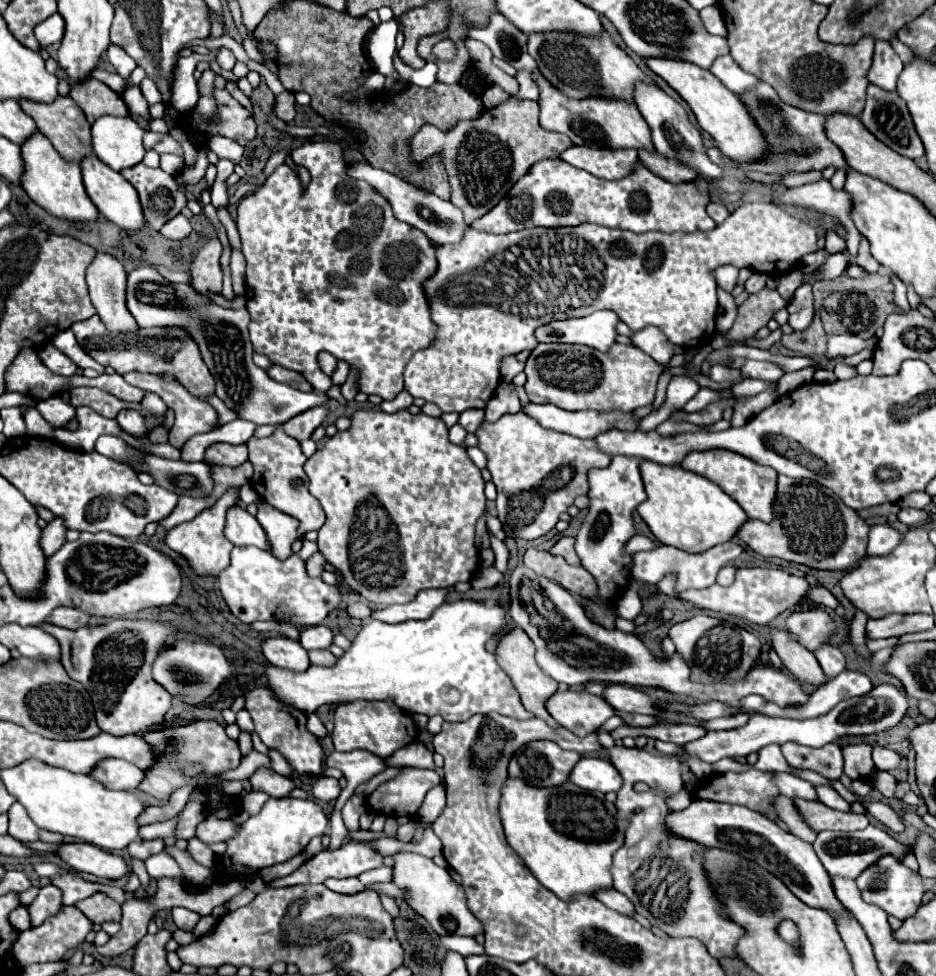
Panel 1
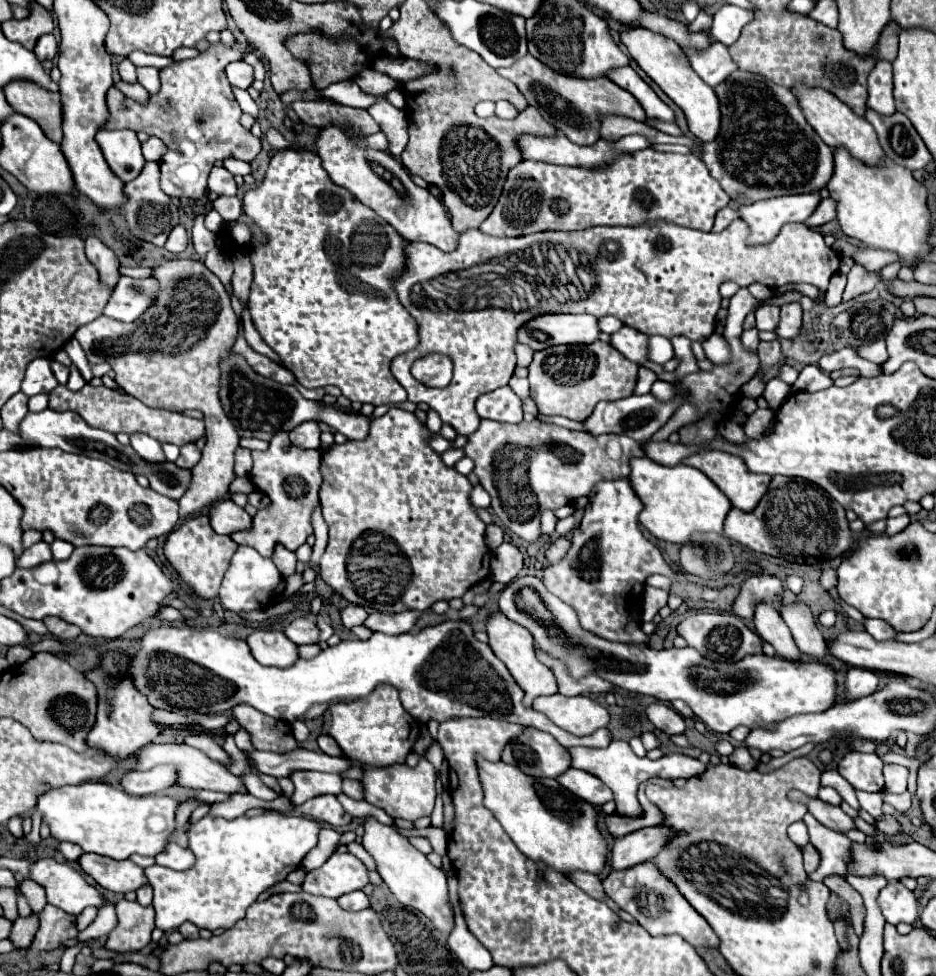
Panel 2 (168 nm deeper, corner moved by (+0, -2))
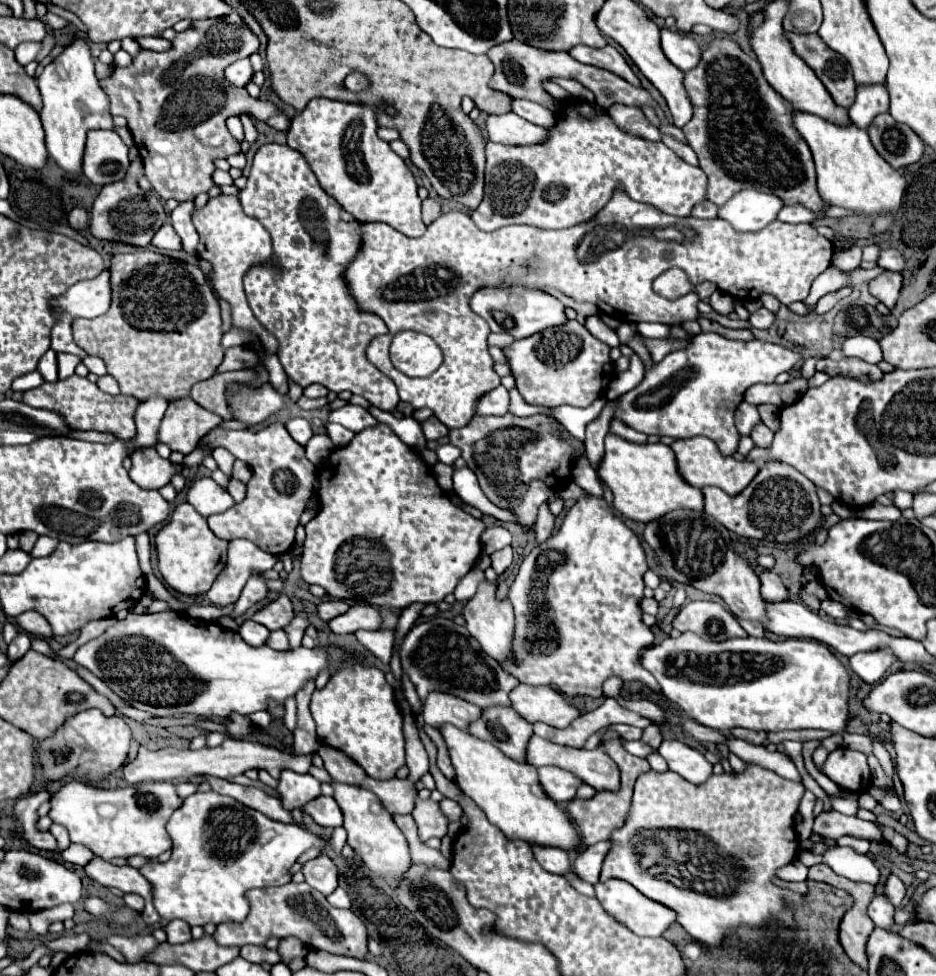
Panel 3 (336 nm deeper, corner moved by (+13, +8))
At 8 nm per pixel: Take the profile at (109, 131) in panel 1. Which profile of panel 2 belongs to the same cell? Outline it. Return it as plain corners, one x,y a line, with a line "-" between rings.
103,129
97,133
97,143
109,163
111,171
123,181
133,181
143,169
143,155
141,143
133,131
109,131

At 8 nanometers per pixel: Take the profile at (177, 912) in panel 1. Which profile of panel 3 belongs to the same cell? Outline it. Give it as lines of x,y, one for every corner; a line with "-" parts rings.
182,919
170,921
164,929
166,929
166,933
168,933
168,943
178,945
178,943
188,943
188,941
192,941
190,925
188,925
186,921
182,921

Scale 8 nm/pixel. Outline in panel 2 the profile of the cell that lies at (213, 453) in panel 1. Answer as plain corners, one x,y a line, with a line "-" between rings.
239,447
239,449
235,451
235,475
237,475
237,477
247,477
249,471
251,471
251,465
253,465
253,461
251,461
251,451

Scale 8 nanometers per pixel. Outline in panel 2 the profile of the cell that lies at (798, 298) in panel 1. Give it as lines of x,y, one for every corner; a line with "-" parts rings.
787,303
781,305
781,319
775,329
777,337
795,337
801,329
801,305
799,303

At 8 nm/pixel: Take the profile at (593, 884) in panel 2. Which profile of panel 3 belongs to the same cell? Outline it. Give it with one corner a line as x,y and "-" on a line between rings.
532,845
532,851
534,851
536,861
550,873
562,873
564,875
566,871
572,869
568,853
558,851
558,847
534,847

